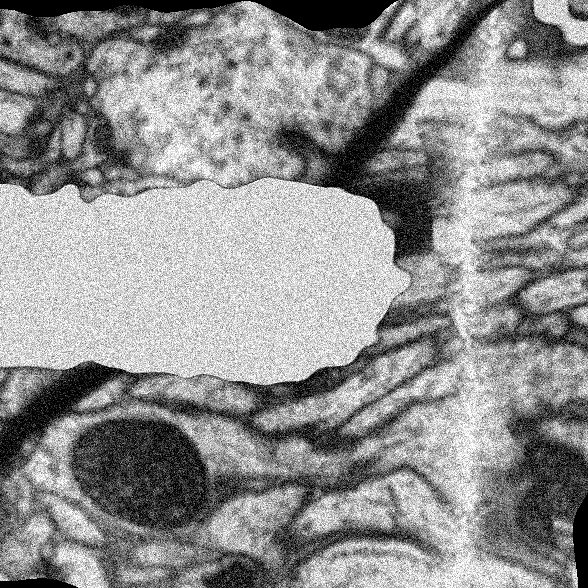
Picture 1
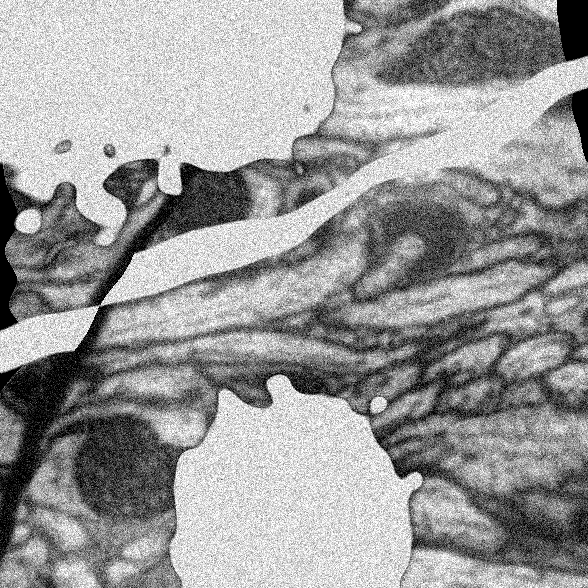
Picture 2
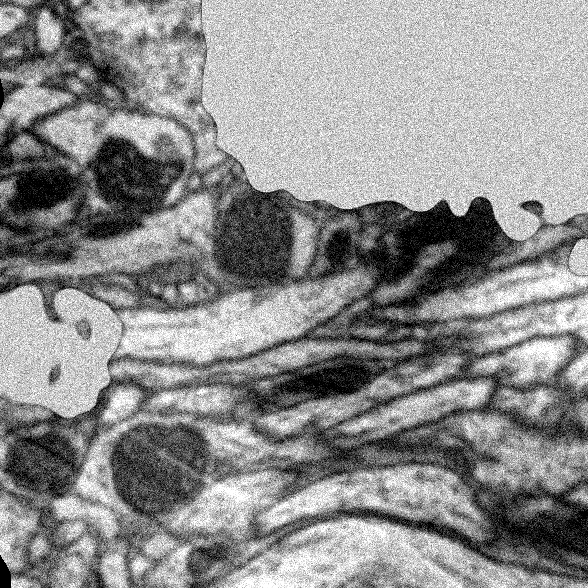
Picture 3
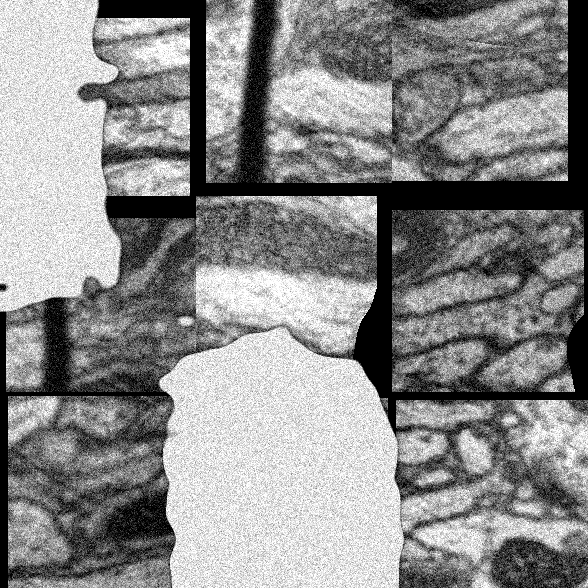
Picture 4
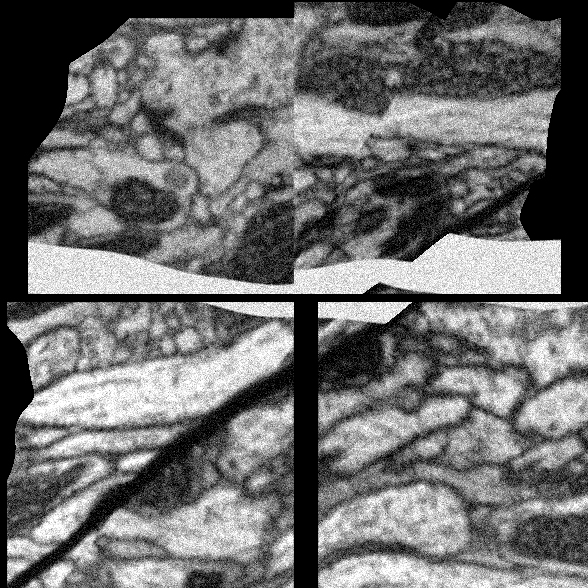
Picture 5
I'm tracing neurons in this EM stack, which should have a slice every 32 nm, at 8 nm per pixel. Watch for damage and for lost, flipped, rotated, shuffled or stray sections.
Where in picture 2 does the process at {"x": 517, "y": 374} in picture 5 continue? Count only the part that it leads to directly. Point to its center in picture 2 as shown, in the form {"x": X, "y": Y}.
{"x": 472, "y": 360}

